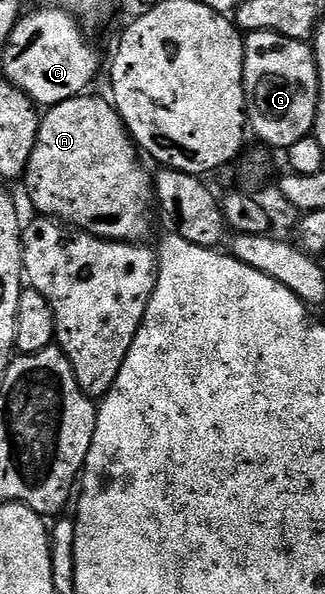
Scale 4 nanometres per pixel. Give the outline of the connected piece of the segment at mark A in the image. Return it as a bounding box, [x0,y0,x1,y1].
[25,97,157,243]

